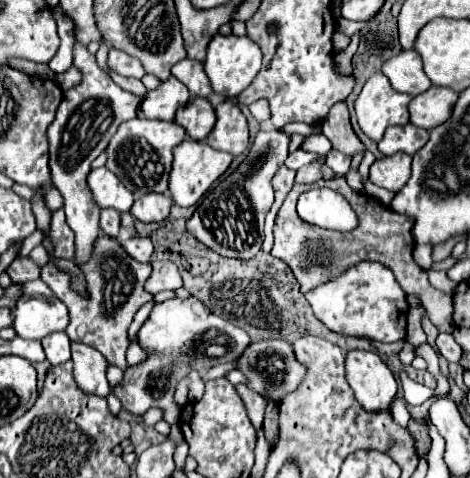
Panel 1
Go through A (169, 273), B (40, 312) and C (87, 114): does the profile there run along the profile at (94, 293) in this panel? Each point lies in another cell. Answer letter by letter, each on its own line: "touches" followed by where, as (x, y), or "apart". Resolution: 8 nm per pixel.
A: touches (146, 279)
B: touches (67, 309)
C: touches (91, 250)

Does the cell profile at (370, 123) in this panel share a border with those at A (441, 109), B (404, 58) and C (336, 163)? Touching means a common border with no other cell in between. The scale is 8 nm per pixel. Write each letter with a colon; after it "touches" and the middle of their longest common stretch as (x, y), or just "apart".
A: touches (408, 110)
B: touches (393, 87)
C: apart

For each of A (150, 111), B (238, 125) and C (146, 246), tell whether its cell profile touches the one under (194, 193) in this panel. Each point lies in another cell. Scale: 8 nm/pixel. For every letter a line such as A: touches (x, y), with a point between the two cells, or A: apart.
A: apart
B: touches (218, 149)
C: apart

